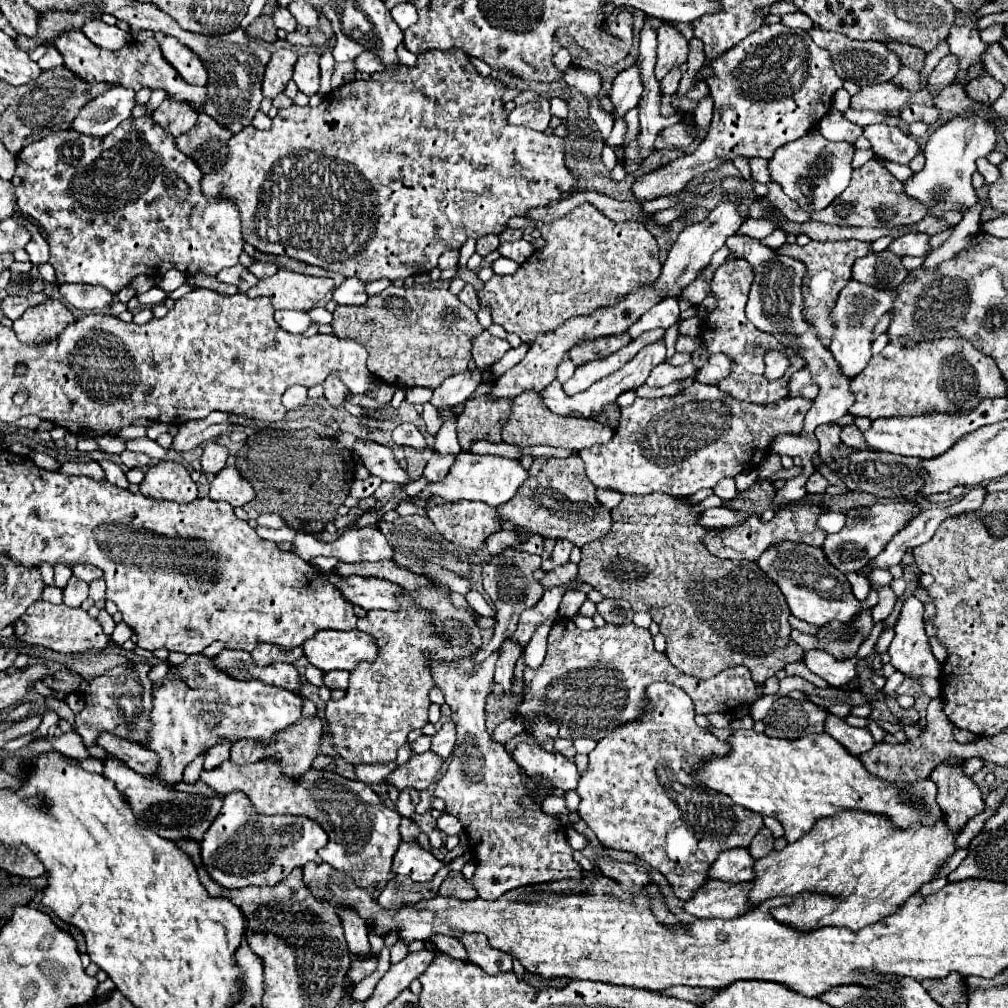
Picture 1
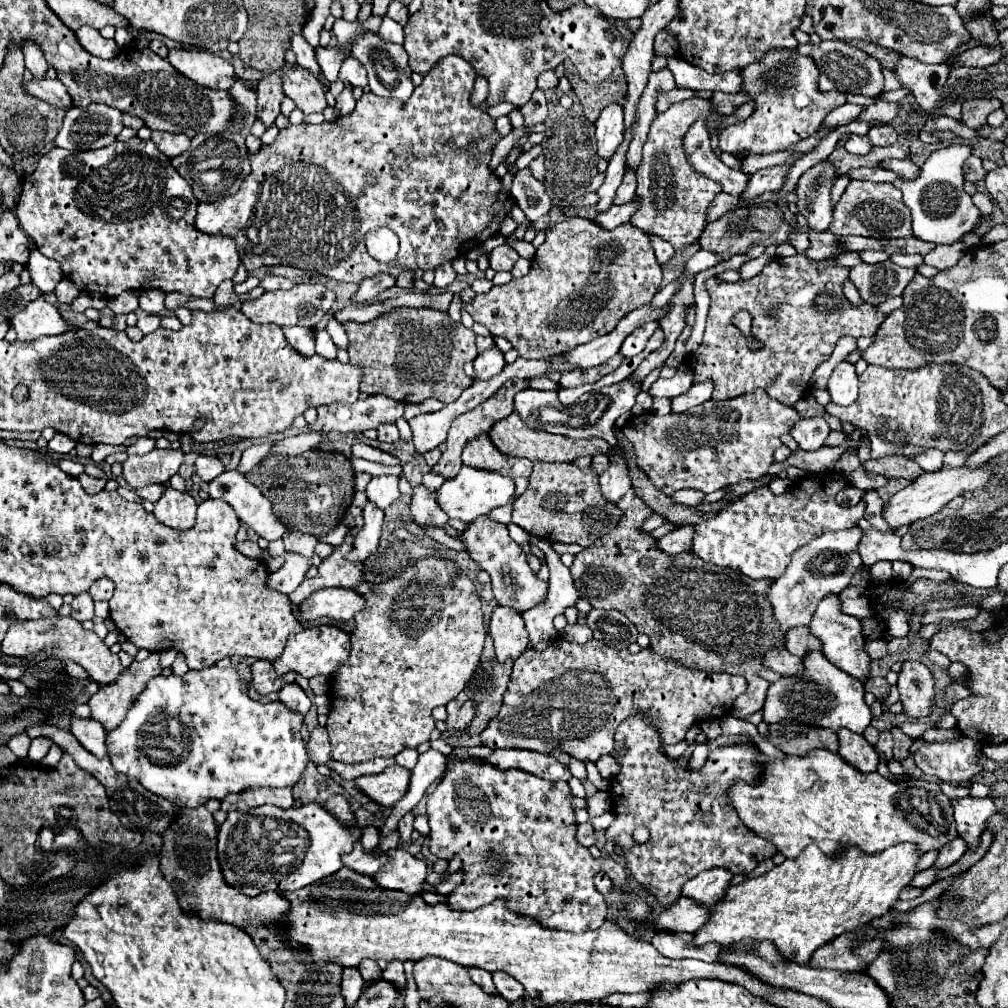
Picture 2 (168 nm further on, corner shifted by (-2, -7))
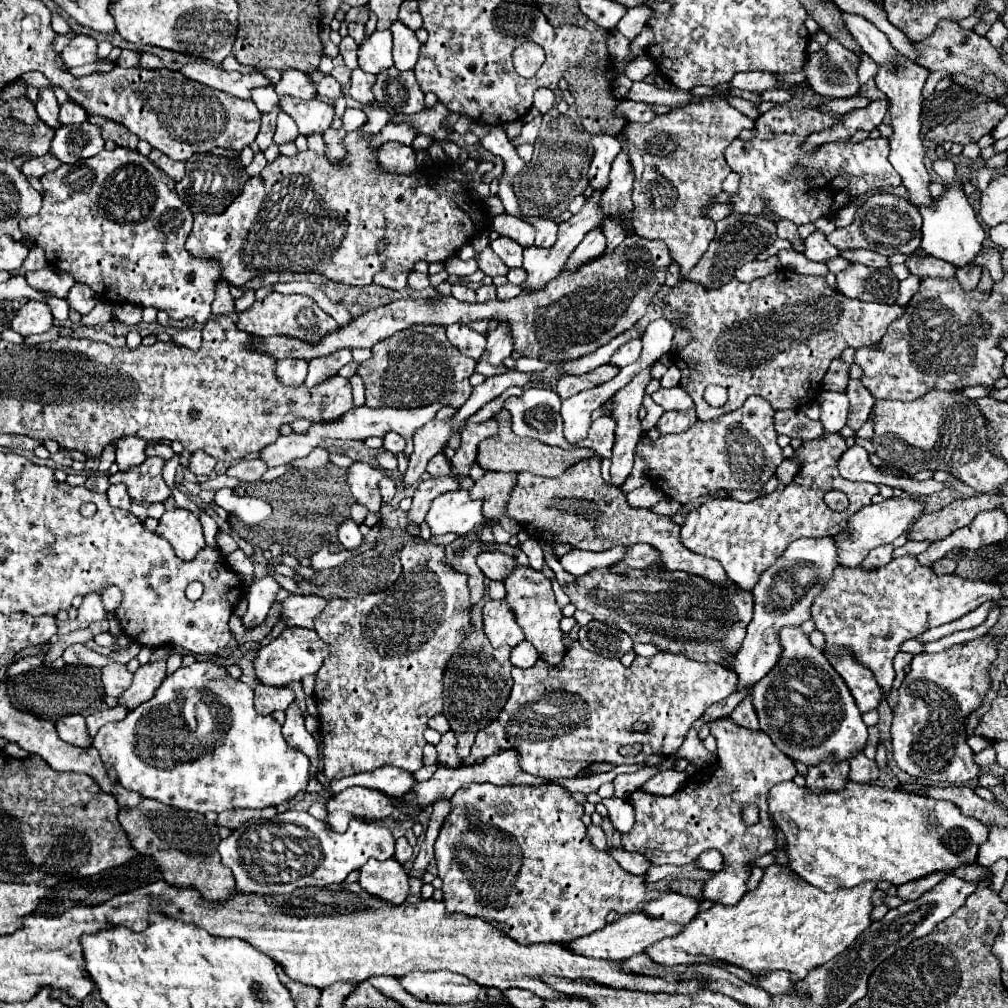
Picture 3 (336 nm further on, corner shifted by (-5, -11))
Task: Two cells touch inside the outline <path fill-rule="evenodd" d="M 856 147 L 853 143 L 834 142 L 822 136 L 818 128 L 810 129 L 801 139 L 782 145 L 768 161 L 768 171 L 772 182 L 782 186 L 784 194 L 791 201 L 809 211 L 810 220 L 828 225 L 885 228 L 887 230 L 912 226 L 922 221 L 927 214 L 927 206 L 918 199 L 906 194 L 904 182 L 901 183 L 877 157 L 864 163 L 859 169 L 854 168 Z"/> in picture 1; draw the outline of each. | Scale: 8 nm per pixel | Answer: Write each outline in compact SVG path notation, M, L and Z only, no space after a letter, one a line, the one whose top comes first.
M818 128L810 129L801 139L782 145L768 161L772 182L782 186L784 194L803 211L819 211L829 207L848 187L854 172L853 143L834 142L822 136Z
M877 157L864 163L859 169L854 168L850 183L845 191L838 195L834 202L830 203L825 210L811 211L810 220L814 222L825 223L828 225L849 226L849 227L868 227L868 228L885 228L887 230L900 228L903 226L912 226L922 221L927 214L927 206L919 202L918 199L911 198L906 194L904 182L901 183Z

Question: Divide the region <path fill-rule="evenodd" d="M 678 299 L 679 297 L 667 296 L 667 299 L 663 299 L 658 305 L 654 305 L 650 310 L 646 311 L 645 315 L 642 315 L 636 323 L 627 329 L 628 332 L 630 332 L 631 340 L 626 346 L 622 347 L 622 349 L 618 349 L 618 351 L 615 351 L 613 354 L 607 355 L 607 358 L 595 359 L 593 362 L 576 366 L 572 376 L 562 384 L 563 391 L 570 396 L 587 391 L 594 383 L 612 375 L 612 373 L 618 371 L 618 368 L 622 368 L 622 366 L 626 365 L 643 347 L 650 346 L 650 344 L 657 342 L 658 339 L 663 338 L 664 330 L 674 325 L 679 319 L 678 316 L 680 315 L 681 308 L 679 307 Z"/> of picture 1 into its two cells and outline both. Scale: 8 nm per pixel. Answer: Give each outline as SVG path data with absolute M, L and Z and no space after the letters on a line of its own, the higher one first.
M667 296L667 299L663 299L658 305L654 305L646 311L645 315L642 315L636 323L627 329L630 332L631 339L638 338L643 331L648 332L659 328L665 330L674 325L681 312L678 299L679 297Z
M662 328L648 332L643 331L638 338L631 339L626 346L611 355L607 355L607 358L595 359L593 362L576 366L572 376L562 384L563 391L570 396L587 391L594 383L612 375L618 371L618 368L626 365L643 347L650 346L663 336L664 330Z

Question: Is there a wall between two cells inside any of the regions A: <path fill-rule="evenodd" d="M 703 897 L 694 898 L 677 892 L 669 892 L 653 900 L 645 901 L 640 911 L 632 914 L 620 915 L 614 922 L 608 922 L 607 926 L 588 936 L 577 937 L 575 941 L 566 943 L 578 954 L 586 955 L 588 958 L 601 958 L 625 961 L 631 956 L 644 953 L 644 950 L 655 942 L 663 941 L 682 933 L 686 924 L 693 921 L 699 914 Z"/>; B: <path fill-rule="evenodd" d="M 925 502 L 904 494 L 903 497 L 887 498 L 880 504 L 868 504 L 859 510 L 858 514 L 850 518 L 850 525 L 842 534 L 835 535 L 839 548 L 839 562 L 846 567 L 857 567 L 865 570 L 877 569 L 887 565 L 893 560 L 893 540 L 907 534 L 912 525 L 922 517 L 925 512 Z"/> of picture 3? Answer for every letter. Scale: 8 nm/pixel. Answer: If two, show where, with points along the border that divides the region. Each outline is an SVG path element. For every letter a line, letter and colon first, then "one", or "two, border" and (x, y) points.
A: two, border (640, 910), (649, 916), (682, 922), (685, 925)
B: two, border (891, 543), (882, 543), (873, 547), (866, 554), (860, 565)

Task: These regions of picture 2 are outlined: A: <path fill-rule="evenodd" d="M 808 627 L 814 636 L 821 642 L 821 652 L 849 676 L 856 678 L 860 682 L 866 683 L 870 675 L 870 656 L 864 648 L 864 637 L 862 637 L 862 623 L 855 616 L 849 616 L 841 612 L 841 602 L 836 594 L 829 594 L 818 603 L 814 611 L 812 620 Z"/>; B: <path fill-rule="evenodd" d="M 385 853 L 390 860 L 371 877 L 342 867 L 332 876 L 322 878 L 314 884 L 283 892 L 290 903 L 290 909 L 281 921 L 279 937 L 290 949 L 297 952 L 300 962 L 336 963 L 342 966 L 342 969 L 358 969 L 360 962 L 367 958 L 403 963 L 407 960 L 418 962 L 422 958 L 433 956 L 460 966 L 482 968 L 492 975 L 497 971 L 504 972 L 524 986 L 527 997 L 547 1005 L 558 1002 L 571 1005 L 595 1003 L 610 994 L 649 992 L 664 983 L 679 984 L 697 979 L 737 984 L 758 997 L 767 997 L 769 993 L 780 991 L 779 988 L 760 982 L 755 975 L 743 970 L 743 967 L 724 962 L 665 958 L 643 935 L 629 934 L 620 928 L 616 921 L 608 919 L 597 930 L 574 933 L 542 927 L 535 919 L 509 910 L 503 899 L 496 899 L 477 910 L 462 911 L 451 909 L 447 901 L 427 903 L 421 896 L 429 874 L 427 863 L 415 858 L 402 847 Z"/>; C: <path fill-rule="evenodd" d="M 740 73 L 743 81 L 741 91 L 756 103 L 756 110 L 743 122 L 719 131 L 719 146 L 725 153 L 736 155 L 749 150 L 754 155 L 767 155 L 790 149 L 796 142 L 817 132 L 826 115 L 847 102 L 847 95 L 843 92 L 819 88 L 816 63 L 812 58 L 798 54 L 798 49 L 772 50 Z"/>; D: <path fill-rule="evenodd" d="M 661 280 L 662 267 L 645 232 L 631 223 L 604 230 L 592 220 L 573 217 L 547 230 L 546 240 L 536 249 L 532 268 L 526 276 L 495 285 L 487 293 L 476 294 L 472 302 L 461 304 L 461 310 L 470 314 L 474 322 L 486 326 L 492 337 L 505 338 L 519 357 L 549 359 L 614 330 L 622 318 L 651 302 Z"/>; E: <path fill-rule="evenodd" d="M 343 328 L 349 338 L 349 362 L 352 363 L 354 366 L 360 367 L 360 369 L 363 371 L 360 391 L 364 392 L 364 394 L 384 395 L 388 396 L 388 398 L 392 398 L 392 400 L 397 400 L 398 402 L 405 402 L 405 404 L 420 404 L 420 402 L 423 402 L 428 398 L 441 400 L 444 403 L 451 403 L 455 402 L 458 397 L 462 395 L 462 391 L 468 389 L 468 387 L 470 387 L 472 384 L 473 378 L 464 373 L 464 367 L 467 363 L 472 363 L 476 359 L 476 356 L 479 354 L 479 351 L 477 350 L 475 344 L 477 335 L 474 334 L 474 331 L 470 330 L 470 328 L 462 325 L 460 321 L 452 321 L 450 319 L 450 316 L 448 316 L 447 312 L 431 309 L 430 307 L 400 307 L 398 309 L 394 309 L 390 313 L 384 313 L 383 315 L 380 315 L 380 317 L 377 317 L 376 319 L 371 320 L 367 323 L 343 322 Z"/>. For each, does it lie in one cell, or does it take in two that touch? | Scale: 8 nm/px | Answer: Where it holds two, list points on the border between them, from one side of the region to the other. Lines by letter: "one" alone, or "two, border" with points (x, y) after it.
A: one
B: two, border (371, 876), (380, 886), (386, 889), (404, 891), (410, 895), (420, 895)
C: one
D: one
E: one

